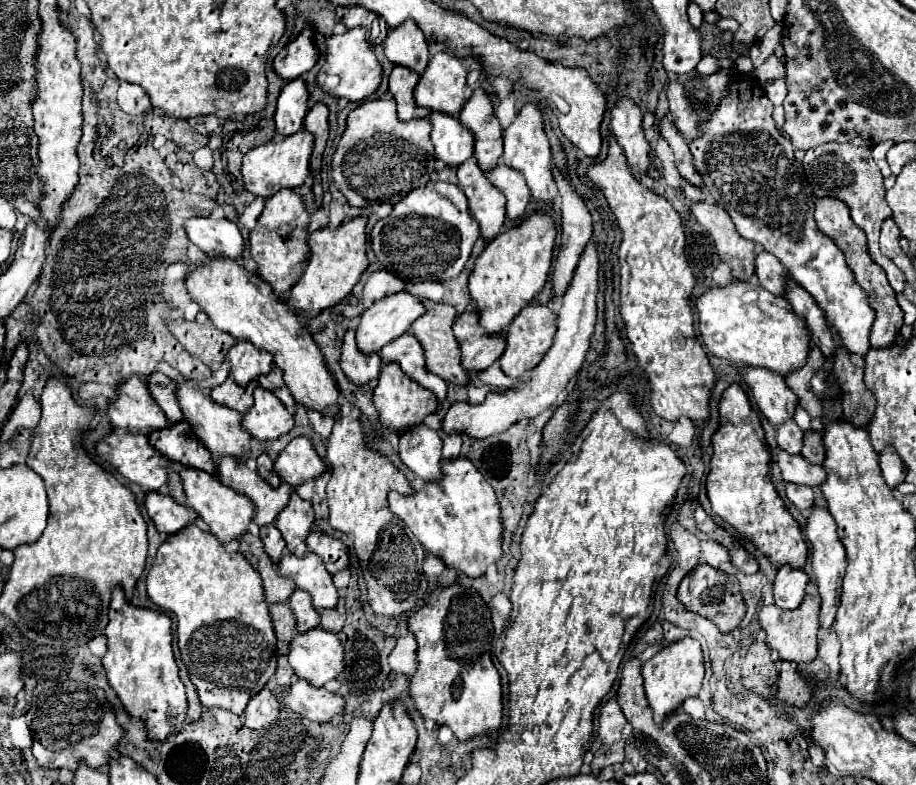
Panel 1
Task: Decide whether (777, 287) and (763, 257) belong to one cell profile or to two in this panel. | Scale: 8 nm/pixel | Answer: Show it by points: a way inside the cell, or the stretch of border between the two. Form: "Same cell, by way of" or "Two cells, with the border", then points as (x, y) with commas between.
Same cell, by way of (774, 269)

